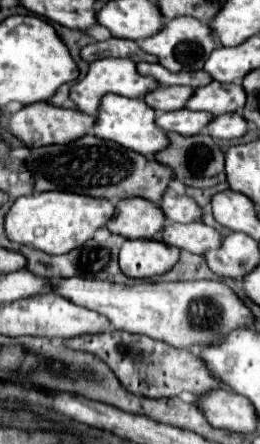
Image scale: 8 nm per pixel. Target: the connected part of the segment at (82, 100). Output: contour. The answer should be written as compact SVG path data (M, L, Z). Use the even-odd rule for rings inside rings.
M99 59L99 61L93 61L89 65L87 75L71 87L69 99L75 103L75 107L81 113L95 115L99 99L107 93L125 95L125 97L143 97L147 91L153 91L155 87L157 87L157 81L153 81L153 77L139 75L137 69L135 69L135 63L131 59Z

